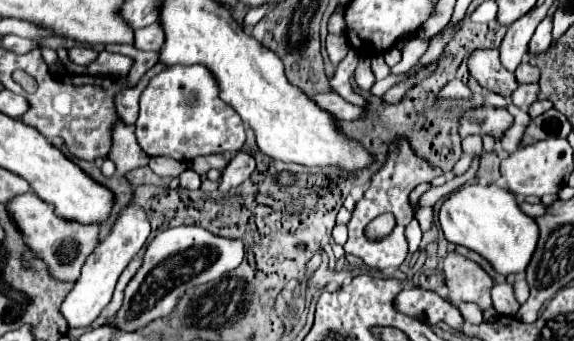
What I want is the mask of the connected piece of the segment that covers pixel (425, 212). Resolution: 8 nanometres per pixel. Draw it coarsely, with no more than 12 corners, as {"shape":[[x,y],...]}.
{"shape":[[411,203],[411,209],[417,209],[417,221],[421,229],[433,225],[433,209],[417,207]]}

